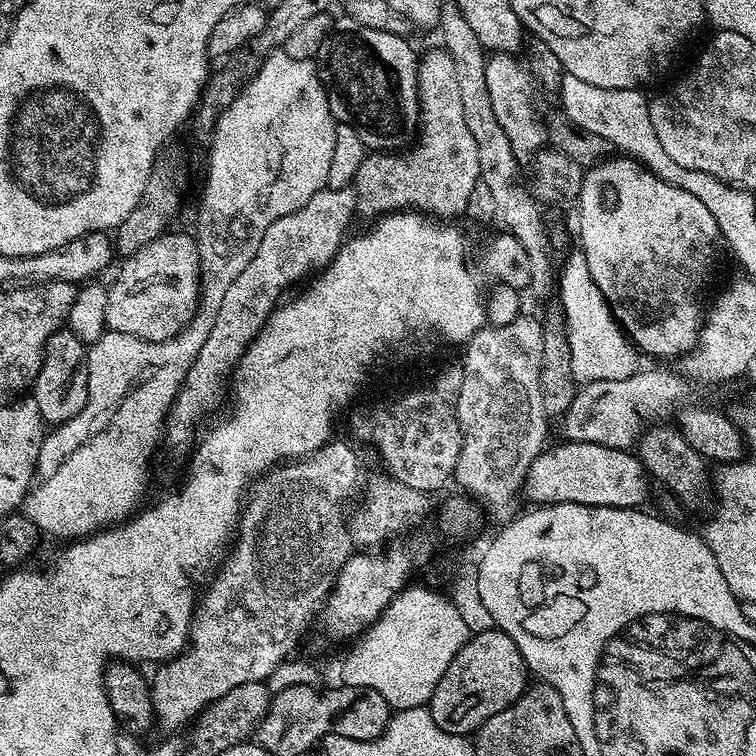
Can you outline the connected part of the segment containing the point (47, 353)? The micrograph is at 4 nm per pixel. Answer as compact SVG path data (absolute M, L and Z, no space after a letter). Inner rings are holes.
M65 326L59 332L55 332L46 342L44 347L44 360L40 363L40 369L36 375L36 381L32 383L30 398L38 406L42 418L49 425L64 424L70 418L74 418L86 406L88 397L88 348L83 340L79 340L72 333L72 329Z

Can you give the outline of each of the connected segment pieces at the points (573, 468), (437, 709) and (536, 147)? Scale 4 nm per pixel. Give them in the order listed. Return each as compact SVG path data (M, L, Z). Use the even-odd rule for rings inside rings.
M590 442L559 443L553 448L552 445L545 447L528 467L526 496L528 492L533 505L585 504L611 508L640 508L643 505L650 477L644 471L639 455Z
M493 630L469 635L433 692L430 711L434 722L455 736L475 733L491 716L509 708L526 691L529 680L528 665L505 632Z
M493 52L485 59L484 74L486 76L486 90L490 94L490 106L494 106L494 118L498 118L498 126L510 138L510 146L517 157L535 157L548 143L545 117L540 117L536 109L536 92L538 85L528 73L523 63L516 61L515 55L507 52Z

